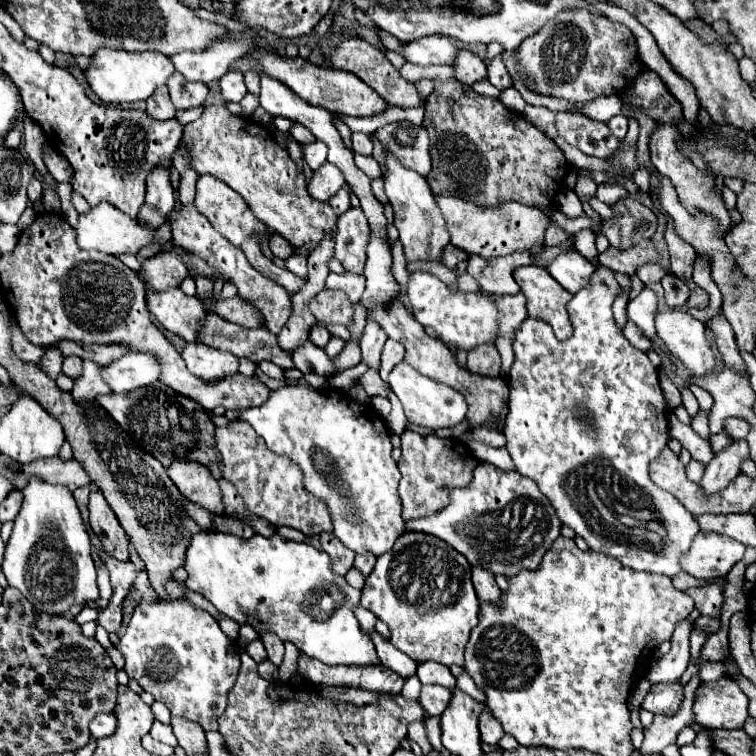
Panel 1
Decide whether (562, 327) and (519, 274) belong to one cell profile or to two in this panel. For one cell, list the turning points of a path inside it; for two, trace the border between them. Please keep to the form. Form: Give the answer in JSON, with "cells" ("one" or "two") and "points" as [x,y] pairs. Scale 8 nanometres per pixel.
{"cells":"one","points":[[552,295],[534,278]]}

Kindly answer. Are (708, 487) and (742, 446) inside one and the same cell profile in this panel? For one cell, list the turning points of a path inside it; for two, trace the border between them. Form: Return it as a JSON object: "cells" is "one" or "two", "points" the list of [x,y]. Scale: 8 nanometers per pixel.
{"cells":"one","points":[[715,484]]}

